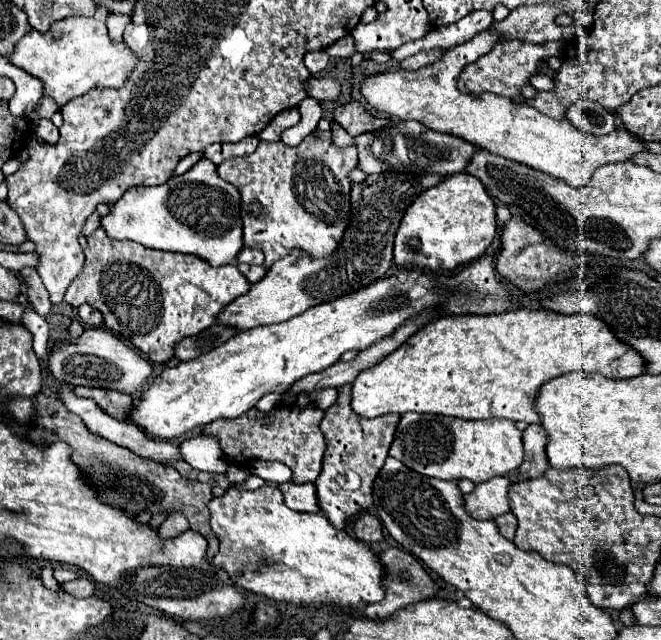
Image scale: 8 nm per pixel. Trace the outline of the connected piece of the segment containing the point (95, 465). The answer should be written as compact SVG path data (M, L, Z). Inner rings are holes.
M40 394L36 398L36 418L34 418L34 436L38 436L38 430L52 432L58 440L70 444L72 462L82 472L88 486L96 490L96 496L100 502L124 510L128 516L138 516L140 512L148 510L152 514L166 514L172 516L176 512L184 514L190 522L190 530L202 534L208 542L206 560L210 562L218 552L218 540L214 532L210 530L208 518L208 502L212 500L212 488L198 480L182 478L174 468L156 464L154 460L140 460L140 456L128 452L126 448L120 448L118 444L112 444L110 440L104 440L102 436L96 436L88 430L88 426L80 420L80 416L72 414L58 398L48 398Z

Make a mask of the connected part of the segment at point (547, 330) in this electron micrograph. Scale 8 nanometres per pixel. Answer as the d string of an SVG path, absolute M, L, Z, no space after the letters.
M506 312L504 316L446 316L422 326L398 350L378 364L362 370L352 382L352 410L364 418L406 412L432 412L468 420L508 418L528 424L540 422L534 410L538 388L560 374L574 370L598 372L606 378L632 378L644 372L644 360L594 316L560 316L558 312Z

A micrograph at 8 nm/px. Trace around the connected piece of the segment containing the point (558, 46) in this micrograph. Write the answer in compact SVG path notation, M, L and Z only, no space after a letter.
M504 42L496 44L488 54L480 56L476 62L468 64L460 78L458 88L462 92L494 92L508 98L520 98L522 86L530 82L532 76L540 72L540 66L544 60L552 56L562 56L564 42L546 42L546 44L530 44L530 42Z

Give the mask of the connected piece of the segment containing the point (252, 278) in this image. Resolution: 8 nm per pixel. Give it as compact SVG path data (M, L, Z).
M238 264L238 268L240 268L240 272L248 278L248 282L250 284L254 284L254 282L258 282L258 280L262 280L264 278L264 274L266 274L266 268L264 266L250 266L250 264Z

